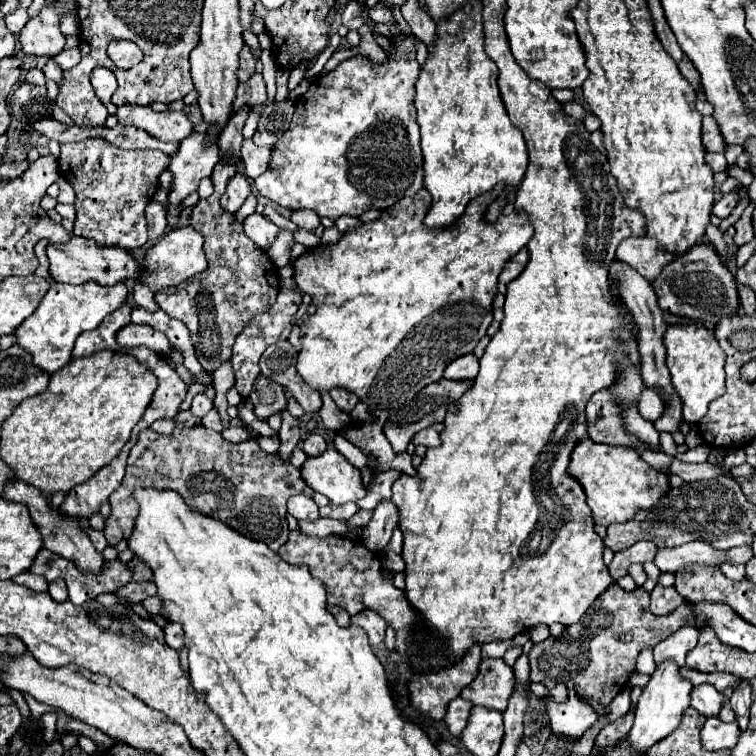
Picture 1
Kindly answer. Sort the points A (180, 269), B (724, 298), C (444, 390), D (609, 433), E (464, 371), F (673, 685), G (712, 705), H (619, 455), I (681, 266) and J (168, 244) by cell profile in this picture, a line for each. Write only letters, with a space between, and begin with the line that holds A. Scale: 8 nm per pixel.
A J
B I
C
D
E
F
G
H

